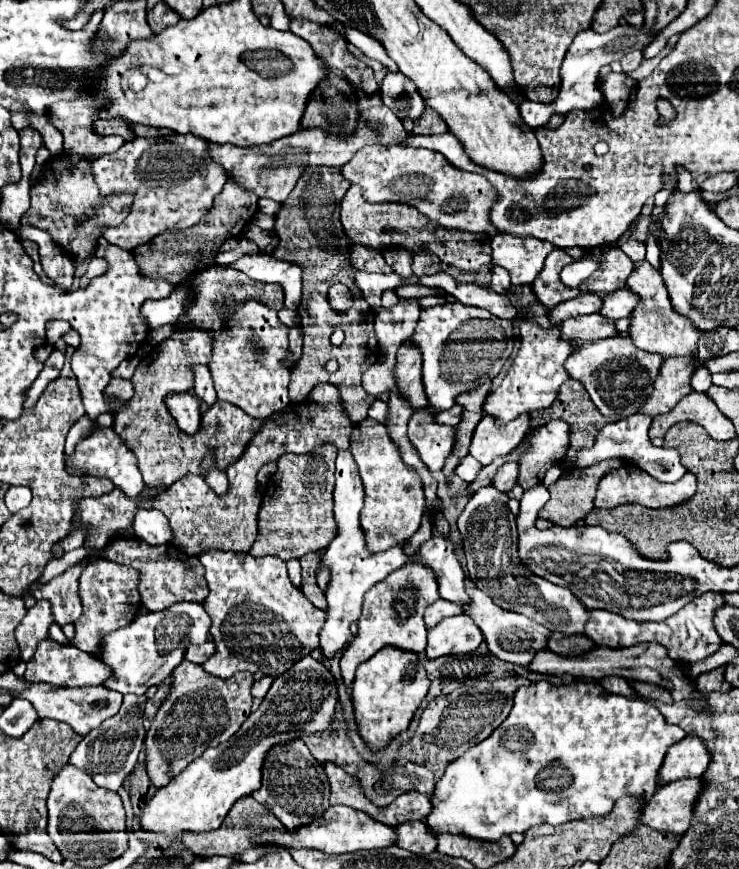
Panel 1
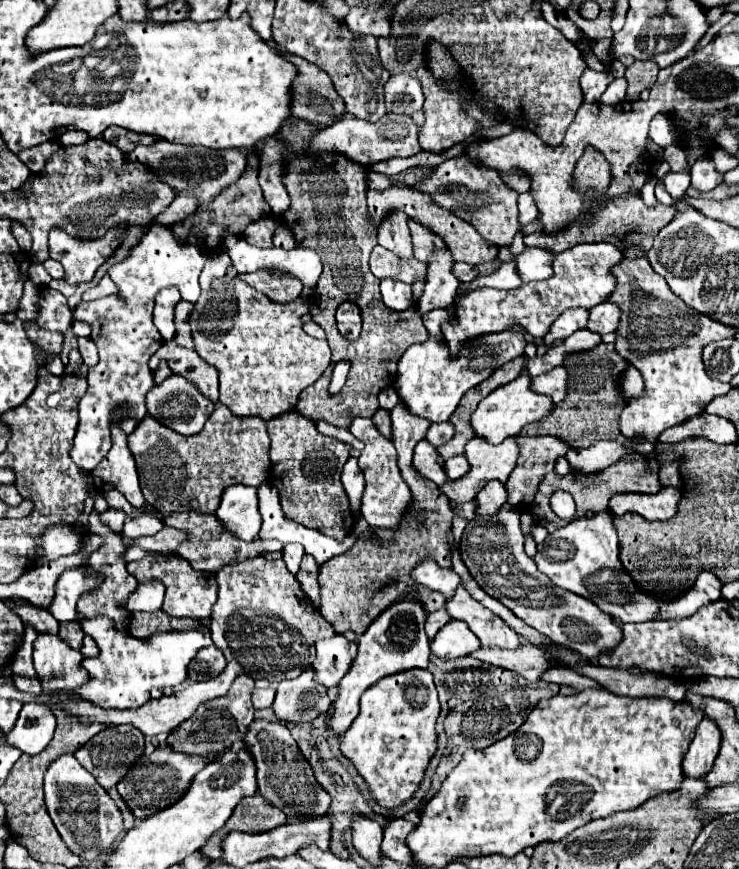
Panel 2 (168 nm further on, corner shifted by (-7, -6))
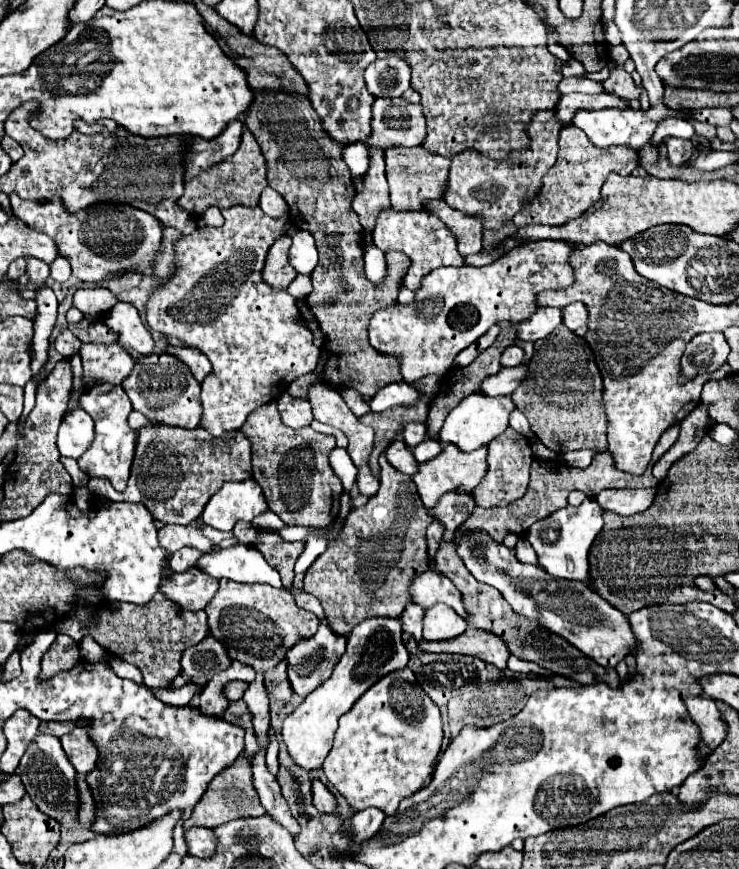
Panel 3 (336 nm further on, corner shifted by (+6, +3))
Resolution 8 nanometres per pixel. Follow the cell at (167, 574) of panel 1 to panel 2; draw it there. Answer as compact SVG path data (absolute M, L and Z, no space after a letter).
M147 555L139 561L127 563L127 571L137 577L139 583L153 583L159 579L159 583L165 585L165 599L163 599L163 611L171 617L189 617L189 619L207 619L211 615L211 607L217 601L217 583L215 575L209 571L195 571L187 559L179 555Z

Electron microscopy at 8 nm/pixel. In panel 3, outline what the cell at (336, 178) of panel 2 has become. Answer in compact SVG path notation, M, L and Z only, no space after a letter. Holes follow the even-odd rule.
M254 90L254 102L244 114L244 124L254 134L268 162L268 186L280 192L288 202L290 222L296 228L308 230L320 246L320 270L312 272L314 290L308 296L308 302L314 306L312 310L326 340L316 372L296 378L288 386L288 394L306 398L310 384L324 380L334 388L354 388L372 398L382 386L400 382L402 376L396 358L378 354L378 350L370 346L368 320L376 310L394 306L398 286L408 272L410 258L402 252L386 252L386 278L382 284L372 284L366 278L362 250L364 230L350 206L354 198L354 184L348 166L342 160L344 146L328 138L306 96L276 90ZM328 298L334 300L334 304L324 304Z

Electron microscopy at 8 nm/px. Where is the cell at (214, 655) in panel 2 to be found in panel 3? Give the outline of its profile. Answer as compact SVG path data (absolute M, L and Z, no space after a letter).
M206 636L200 644L188 648L182 654L182 672L192 678L192 682L206 682L218 670L226 670L232 658L226 654L226 646L214 636Z

